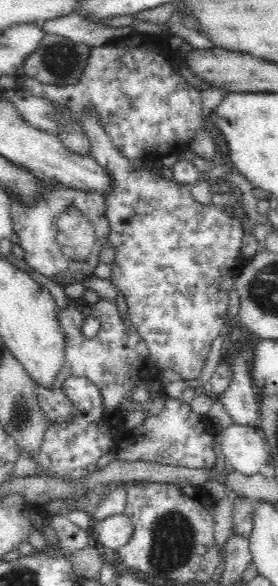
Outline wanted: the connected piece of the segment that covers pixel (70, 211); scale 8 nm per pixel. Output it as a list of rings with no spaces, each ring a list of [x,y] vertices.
[[[66,207],[56,218],[56,242],[74,261],[85,261],[95,245],[95,228],[76,207]]]

